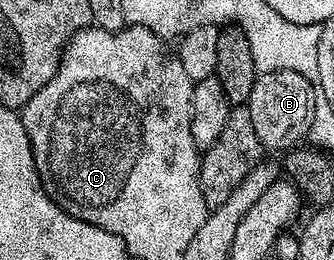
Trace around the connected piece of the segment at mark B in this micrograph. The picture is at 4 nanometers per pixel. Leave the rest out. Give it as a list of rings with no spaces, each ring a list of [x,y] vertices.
[[[277,69],[257,74],[248,108],[256,127],[256,139],[260,139],[263,150],[289,151],[309,138],[314,118],[314,87],[315,82],[304,79],[300,71]]]

